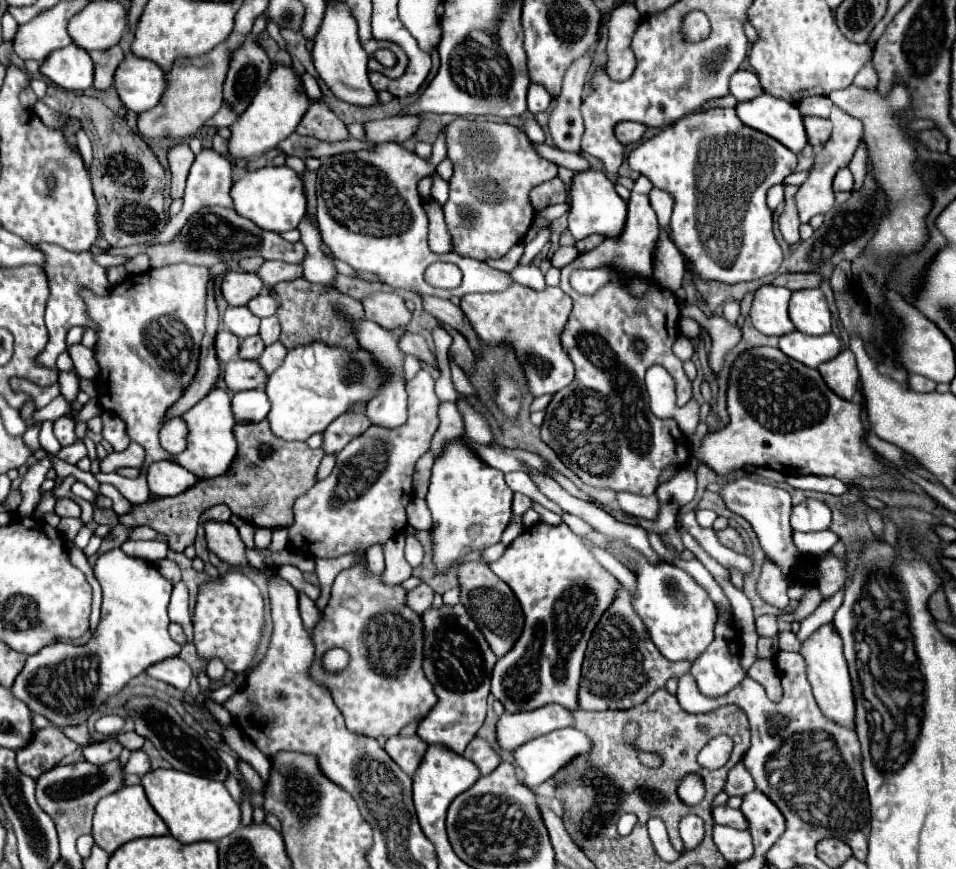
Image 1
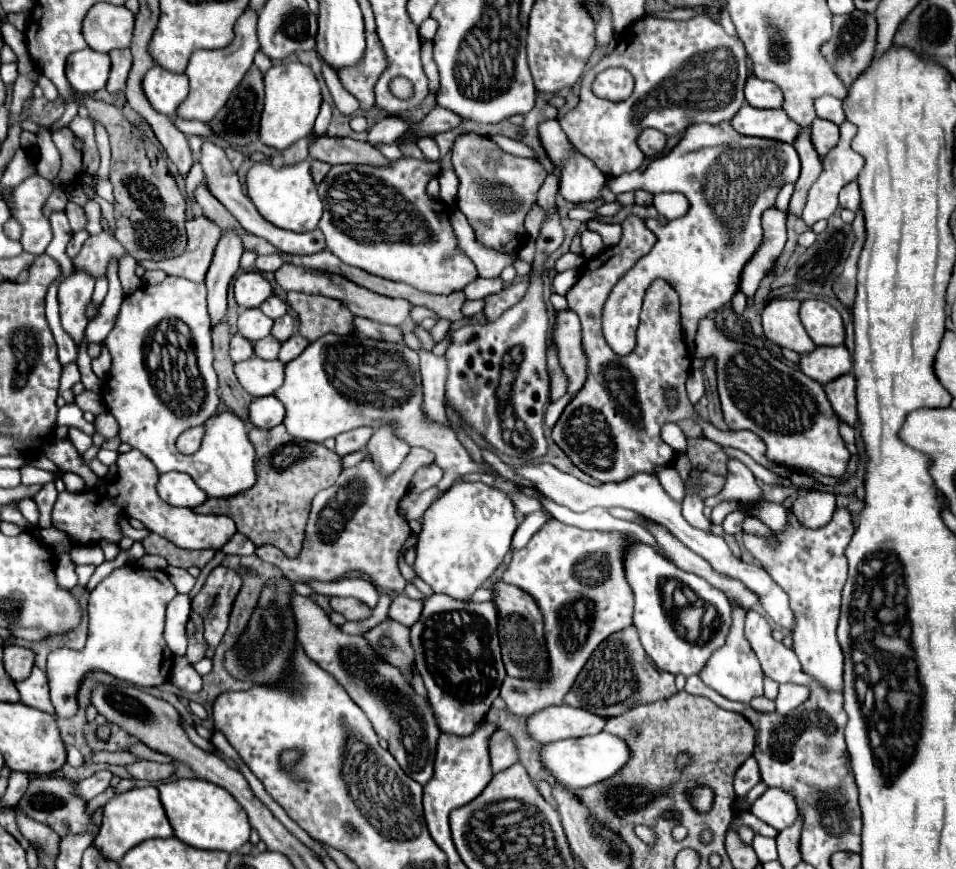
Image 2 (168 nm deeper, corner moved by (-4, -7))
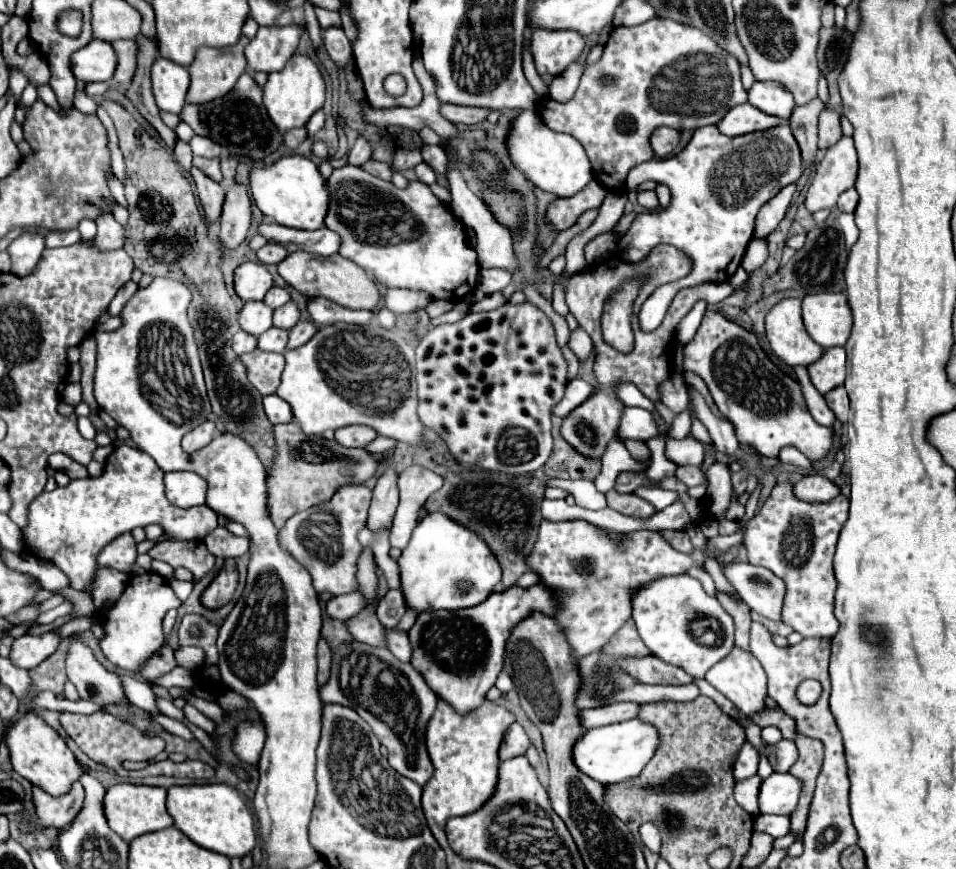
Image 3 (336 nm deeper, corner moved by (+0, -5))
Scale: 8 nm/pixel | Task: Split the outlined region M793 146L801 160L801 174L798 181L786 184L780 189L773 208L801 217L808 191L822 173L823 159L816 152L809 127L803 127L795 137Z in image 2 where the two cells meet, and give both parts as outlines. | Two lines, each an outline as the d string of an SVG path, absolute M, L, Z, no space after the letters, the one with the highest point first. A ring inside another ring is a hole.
M803 127L795 137L793 146L801 160L801 174L795 182L795 190L789 203L789 213L801 217L808 191L822 173L823 159L816 152L809 127Z
M795 183L786 184L780 189L780 193L777 194L775 204L773 208L781 210L784 213L789 213L789 203L792 197L792 193L795 190Z

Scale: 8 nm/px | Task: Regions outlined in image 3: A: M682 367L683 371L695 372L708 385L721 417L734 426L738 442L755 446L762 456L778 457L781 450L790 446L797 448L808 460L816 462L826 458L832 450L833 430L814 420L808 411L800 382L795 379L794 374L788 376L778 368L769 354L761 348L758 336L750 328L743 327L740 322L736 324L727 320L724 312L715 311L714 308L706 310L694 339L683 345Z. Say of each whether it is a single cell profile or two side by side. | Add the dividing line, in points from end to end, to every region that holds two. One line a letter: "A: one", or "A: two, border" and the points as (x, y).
A: one

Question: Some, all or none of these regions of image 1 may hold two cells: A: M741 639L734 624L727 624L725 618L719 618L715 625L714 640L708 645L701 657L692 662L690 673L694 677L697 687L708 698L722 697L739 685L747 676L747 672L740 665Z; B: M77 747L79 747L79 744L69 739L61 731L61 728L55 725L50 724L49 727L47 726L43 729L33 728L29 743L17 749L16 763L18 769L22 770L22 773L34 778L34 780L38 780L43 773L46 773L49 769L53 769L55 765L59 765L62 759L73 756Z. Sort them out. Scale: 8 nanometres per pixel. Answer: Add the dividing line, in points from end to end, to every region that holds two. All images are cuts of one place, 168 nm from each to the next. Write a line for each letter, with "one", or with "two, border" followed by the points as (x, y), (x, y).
A: one
B: one

